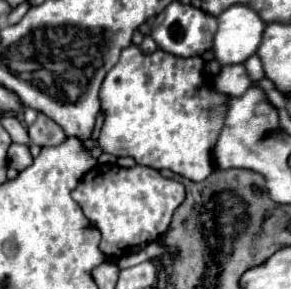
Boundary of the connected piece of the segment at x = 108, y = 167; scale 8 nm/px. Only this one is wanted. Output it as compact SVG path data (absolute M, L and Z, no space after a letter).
M97 164L81 178L73 192L73 200L101 230L101 250L109 258L119 260L139 252L165 234L173 212L185 200L185 186L177 180L163 178L157 170L147 166L121 168L117 164Z

